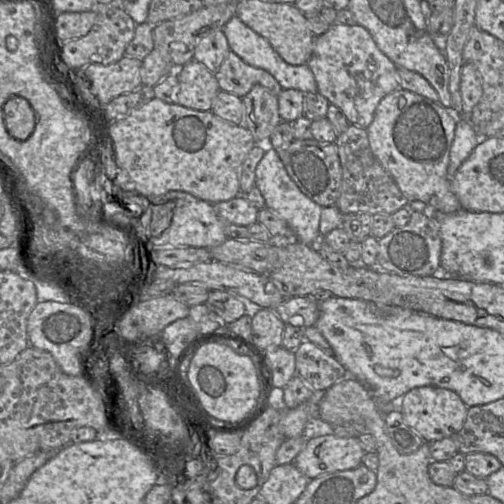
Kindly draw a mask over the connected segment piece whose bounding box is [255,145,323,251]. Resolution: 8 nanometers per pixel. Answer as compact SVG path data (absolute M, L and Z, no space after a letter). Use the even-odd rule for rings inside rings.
M266 146L266 152L256 168L255 186L262 193L266 208L283 218L295 233L297 241L320 251L323 241L320 241L320 220L322 206L306 196L287 173L278 152L271 146Z

